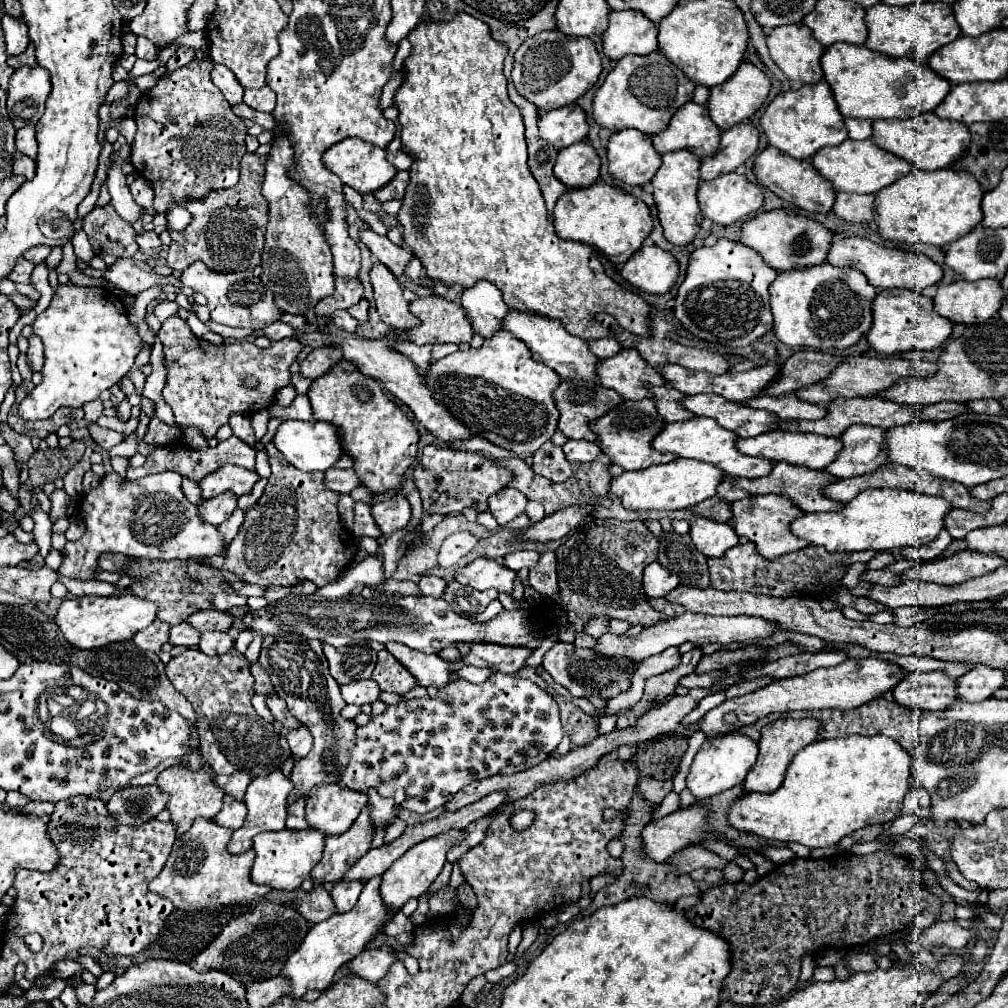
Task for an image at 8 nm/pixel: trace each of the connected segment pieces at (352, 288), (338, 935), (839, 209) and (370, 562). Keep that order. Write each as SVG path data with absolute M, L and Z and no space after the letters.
M334 274L334 294L326 296L318 302L318 306L314 308L318 316L328 318L328 312L340 310L340 308L350 308L354 304L358 304L362 300L364 288L362 282L358 278L340 278Z
M380 876L368 880L356 906L350 912L334 914L328 920L318 922L316 926L310 928L310 932L306 934L306 940L302 940L300 948L284 962L284 966L280 970L280 976L290 980L290 990L286 992L290 998L298 1000L308 990L324 992L328 986L332 986L334 976L340 970L340 966L350 962L350 958L358 956L366 948L368 938L372 938L378 932L378 928L386 926L392 920L390 910L384 906L384 902L380 898L378 884L380 884Z
M836 194L834 214L846 222L872 222L874 220L874 194Z
M368 556L366 560L362 560L354 568L346 570L340 580L318 588L316 594L326 600L334 600L334 598L350 594L356 586L380 586L386 582L382 562L378 556Z

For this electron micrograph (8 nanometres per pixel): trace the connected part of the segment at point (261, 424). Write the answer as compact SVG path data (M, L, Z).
M258 410L258 412L252 414L252 426L254 426L254 432L256 432L258 440L262 440L262 436L266 434L268 420L270 420L270 410Z

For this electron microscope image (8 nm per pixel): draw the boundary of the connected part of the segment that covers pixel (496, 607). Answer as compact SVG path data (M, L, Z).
M494 600L482 614L478 614L476 618L472 618L474 622L478 622L478 624L484 624L484 622L488 622L488 620L492 620L494 616L498 616L502 612L502 604L498 602L498 600Z

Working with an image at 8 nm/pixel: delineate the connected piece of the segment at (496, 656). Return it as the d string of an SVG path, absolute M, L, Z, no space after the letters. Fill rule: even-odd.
M474 644L470 654L460 656L456 664L448 664L450 670L458 672L464 664L488 668L492 672L500 674L514 674L518 672L526 658L532 654L528 648L506 648L506 646L494 646L494 644Z

